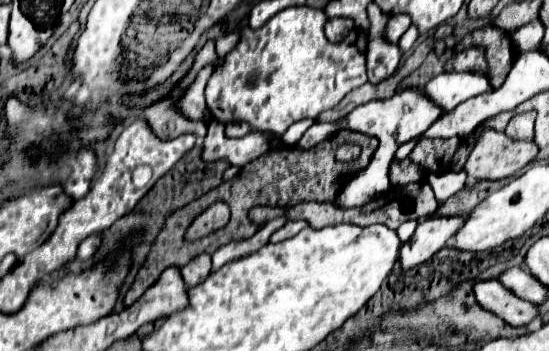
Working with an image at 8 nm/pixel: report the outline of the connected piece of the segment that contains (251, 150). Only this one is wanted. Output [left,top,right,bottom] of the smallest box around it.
[202,121,270,167]

